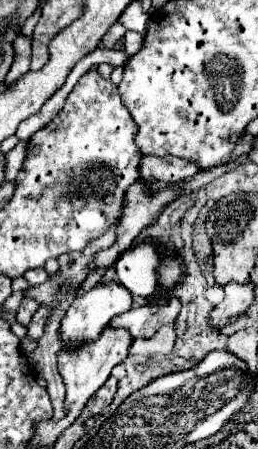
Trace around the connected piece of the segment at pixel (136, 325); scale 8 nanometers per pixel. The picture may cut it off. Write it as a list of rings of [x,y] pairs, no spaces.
[[[172,297],[170,303],[166,305],[142,305],[142,307],[132,307],[130,311],[116,315],[110,325],[114,327],[126,327],[134,339],[138,337],[154,337],[154,333],[166,325],[172,323],[180,313],[180,301],[178,297]]]

